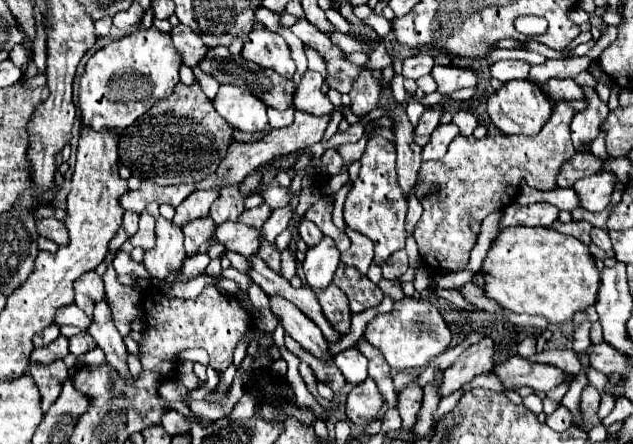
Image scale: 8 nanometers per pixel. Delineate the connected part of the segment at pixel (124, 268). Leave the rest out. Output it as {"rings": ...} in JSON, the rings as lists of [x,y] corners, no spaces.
{"rings":[[[118,251],[118,253],[116,253],[116,257],[114,257],[112,265],[114,265],[114,269],[116,269],[116,273],[118,273],[118,275],[134,273],[134,275],[138,275],[138,277],[150,279],[150,275],[146,273],[144,265],[142,265],[142,263],[134,263],[134,261],[130,259],[130,255],[128,255],[128,253],[124,253],[124,251]]]}

